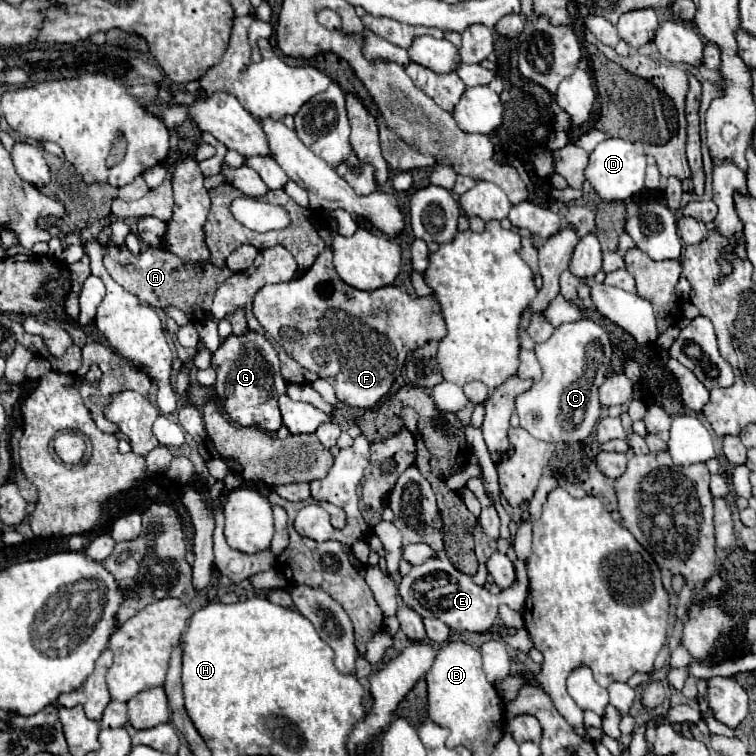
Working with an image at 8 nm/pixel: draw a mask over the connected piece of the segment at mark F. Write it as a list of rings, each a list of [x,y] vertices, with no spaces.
[[[330,247],[318,255],[314,265],[300,279],[264,285],[254,295],[252,313],[264,331],[276,343],[280,343],[280,347],[284,347],[290,357],[294,357],[302,367],[314,371],[334,387],[338,401],[360,409],[372,409],[392,389],[396,377],[404,367],[406,353],[418,349],[430,339],[442,341],[446,337],[442,309],[434,297],[410,297],[406,291],[394,285],[376,291],[354,289],[346,285],[338,273],[334,273]]]

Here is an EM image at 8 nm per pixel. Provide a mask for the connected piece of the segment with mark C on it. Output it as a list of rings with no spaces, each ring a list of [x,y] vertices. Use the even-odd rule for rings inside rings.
[[[592,319],[562,323],[550,339],[534,349],[544,375],[526,393],[516,399],[520,427],[542,441],[584,441],[600,419],[598,387],[606,379],[606,369],[612,359],[608,333]]]

